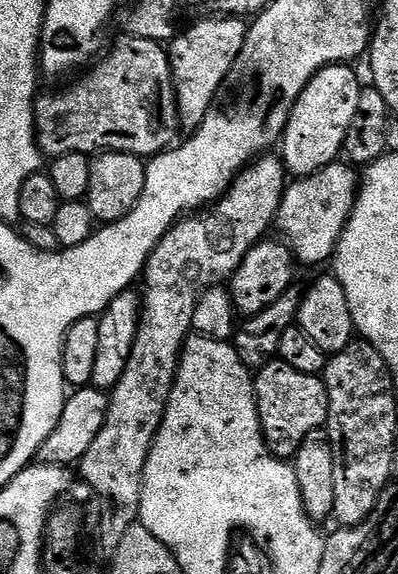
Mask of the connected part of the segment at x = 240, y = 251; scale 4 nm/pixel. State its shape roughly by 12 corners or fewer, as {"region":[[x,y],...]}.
{"region":[[256,157],[155,244],[105,427],[77,466],[97,545],[138,522],[197,299],[275,225],[289,174]]}

